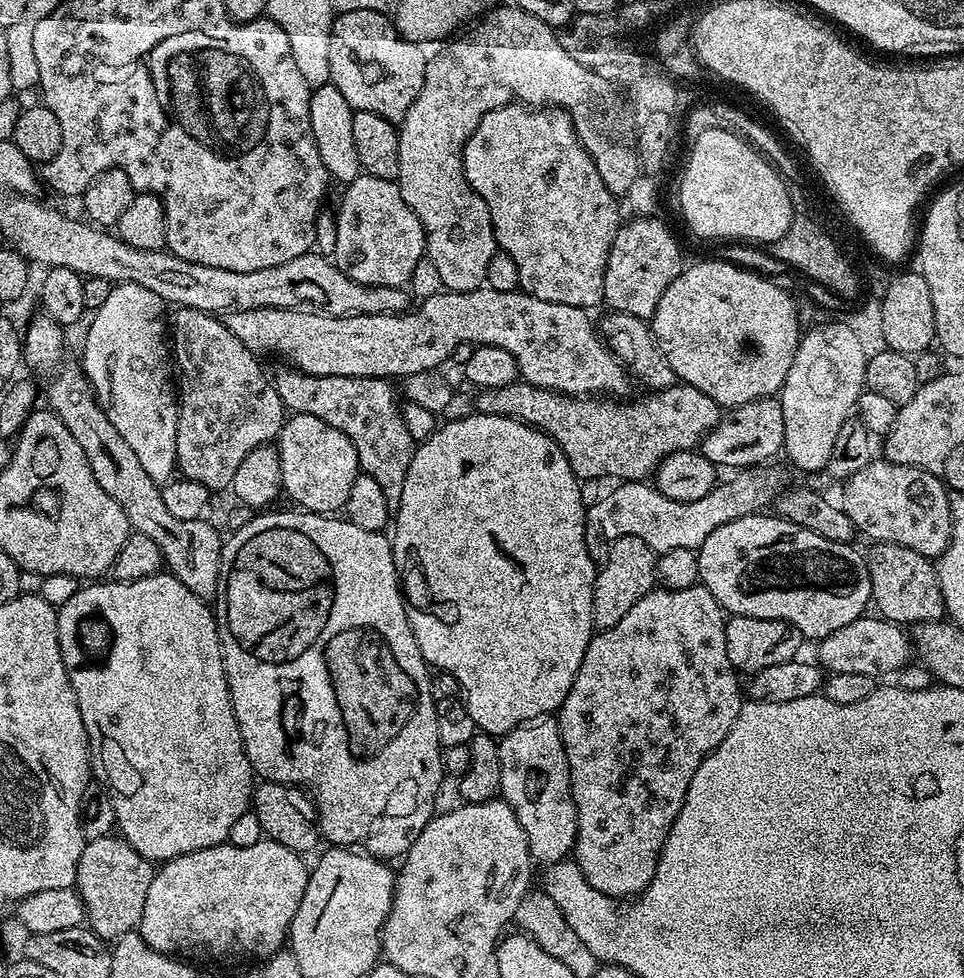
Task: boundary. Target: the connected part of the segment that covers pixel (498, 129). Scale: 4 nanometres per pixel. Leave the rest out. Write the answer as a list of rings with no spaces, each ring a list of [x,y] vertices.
[[[519,102],[490,110],[490,114],[486,114],[482,122],[478,122],[474,134],[464,143],[464,177],[470,182],[472,189],[480,195],[482,202],[486,202],[494,226],[496,247],[499,251],[510,254],[510,258],[514,258],[514,266],[518,266],[520,288],[523,291],[529,292],[534,298],[542,298],[542,302],[558,302],[585,310],[592,310],[595,304],[598,306],[604,304],[604,271],[610,246],[614,242],[616,231],[620,229],[622,217],[620,217],[620,208],[616,205],[619,204],[617,197],[613,196],[606,186],[602,174],[598,174],[598,166],[592,155],[582,146],[569,112],[565,112],[563,108],[529,106]]]

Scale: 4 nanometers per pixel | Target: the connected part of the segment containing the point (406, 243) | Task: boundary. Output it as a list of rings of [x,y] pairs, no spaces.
[[[361,174],[352,184],[343,189],[344,197],[340,200],[340,212],[336,216],[336,233],[338,242],[334,253],[335,264],[343,270],[354,282],[369,284],[378,288],[390,286],[399,288],[407,285],[407,280],[416,272],[416,267],[426,256],[426,241],[424,239],[424,228],[419,218],[406,206],[406,202],[400,193],[397,181],[383,180],[373,176]]]

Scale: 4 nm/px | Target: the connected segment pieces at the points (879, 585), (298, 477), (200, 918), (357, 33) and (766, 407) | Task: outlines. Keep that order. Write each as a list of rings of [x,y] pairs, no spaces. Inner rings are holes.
[[[873,543],[871,547],[866,552],[872,587],[871,603],[879,615],[901,626],[945,619],[944,599],[936,577],[936,565],[929,557],[918,554],[918,550],[897,544]]]
[[[298,412],[285,419],[284,429],[278,437],[278,447],[282,462],[283,495],[289,496],[296,503],[293,505],[305,512],[339,513],[346,498],[350,498],[354,478],[361,475],[358,454],[350,438],[346,438],[342,430],[334,430],[330,422],[322,422],[322,418]]]
[[[263,838],[254,843],[254,846],[238,846],[236,848],[229,842],[225,842],[206,850],[182,854],[178,858],[161,863],[155,869],[150,882],[150,890],[146,890],[146,906],[142,906],[142,918],[138,925],[140,937],[154,950],[158,950],[162,954],[177,958],[191,958],[196,962],[201,962],[200,960],[224,960],[227,956],[238,955],[239,952],[244,956],[260,956],[256,958],[270,957],[285,947],[288,939],[288,928],[292,924],[294,914],[298,910],[298,902],[302,902],[302,894],[306,894],[310,868],[309,865],[304,865],[304,860],[305,857],[301,853],[290,850],[273,840]]]
[[[353,10],[349,13],[339,13],[333,19],[330,34],[330,82],[338,90],[342,90],[342,98],[350,102],[350,106],[357,112],[378,114],[382,118],[399,122],[410,110],[414,98],[422,90],[422,82],[426,78],[426,66],[429,57],[419,43],[405,40],[397,30],[395,23],[388,20],[383,11]]]
[[[764,396],[725,411],[711,432],[700,441],[698,450],[721,469],[747,470],[767,465],[784,451],[786,422],[782,422],[782,406],[776,396]]]

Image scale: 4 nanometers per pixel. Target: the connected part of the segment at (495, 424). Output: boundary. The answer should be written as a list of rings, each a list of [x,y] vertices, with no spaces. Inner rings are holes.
[[[473,411],[469,416],[441,423],[437,427],[436,432],[430,434],[430,438],[421,440],[415,445],[412,461],[410,462],[410,470],[406,470],[406,482],[402,482],[402,502],[398,506],[396,513],[394,513],[394,528],[396,524],[396,533],[391,533],[390,536],[392,557],[396,563],[396,570],[400,577],[400,586],[404,597],[404,609],[408,615],[410,626],[414,630],[414,638],[418,642],[418,650],[422,650],[422,654],[424,655],[424,661],[433,669],[449,672],[450,674],[454,674],[454,678],[458,678],[460,688],[464,691],[464,701],[468,707],[470,718],[474,718],[479,731],[487,732],[490,736],[497,738],[505,736],[506,733],[514,730],[519,724],[527,724],[529,720],[539,720],[559,710],[566,698],[566,694],[570,690],[570,686],[574,682],[574,674],[578,674],[578,666],[582,666],[582,654],[586,654],[586,646],[593,638],[592,587],[596,581],[597,565],[594,563],[592,555],[589,554],[588,547],[586,546],[586,534],[584,533],[586,507],[583,504],[581,487],[581,481],[577,480],[574,470],[570,470],[570,462],[566,462],[566,454],[562,454],[562,450],[558,445],[546,433],[540,432],[537,428],[532,428],[528,424],[524,424],[514,418]]]

